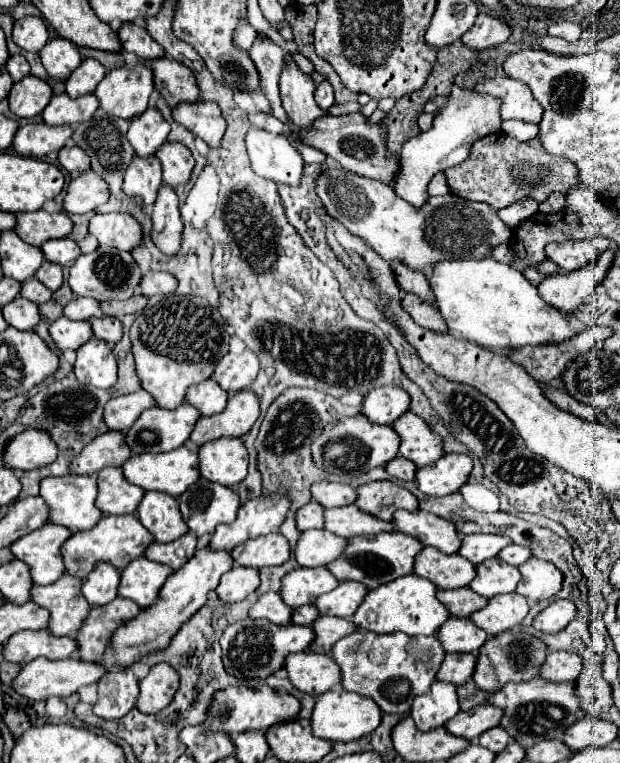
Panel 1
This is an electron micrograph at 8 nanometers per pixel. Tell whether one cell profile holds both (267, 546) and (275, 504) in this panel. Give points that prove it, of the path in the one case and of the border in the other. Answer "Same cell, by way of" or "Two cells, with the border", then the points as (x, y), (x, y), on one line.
Two cells, with the border (230, 553), (237, 546), (243, 545), (245, 542), (251, 541), (255, 538), (266, 536), (267, 534), (273, 532), (278, 532)

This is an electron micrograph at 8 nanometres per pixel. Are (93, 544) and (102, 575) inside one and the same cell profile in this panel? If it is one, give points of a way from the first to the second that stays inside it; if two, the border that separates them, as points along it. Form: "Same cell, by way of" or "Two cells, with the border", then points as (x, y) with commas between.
Two cells, with the border (83, 581), (100, 563), (107, 563), (108, 565), (114, 566), (117, 570), (120, 571)

